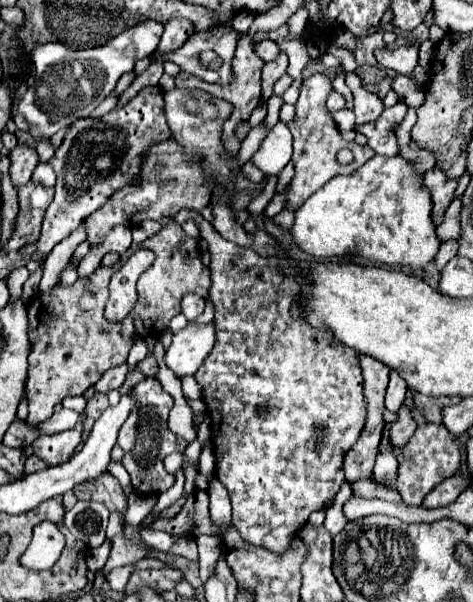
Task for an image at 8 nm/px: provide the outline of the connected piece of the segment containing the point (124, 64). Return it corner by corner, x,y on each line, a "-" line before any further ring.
147,19
143,23
127,27
115,35
109,43
93,49
69,49
61,43
35,43
31,57
35,63
35,83
29,85
23,99
17,103
17,111
29,125
29,133
35,141
45,141
59,129
65,129
71,119
87,117
91,111
113,91
117,79
123,73
135,69
139,59
151,57
161,39
163,25

